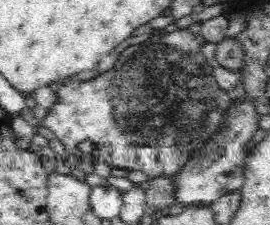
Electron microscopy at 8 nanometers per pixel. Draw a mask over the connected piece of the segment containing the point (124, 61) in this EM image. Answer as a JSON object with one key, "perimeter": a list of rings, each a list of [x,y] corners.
{"perimeter":[[[179,29],[166,35],[161,33],[161,35],[157,35],[157,37],[149,39],[149,41],[131,45],[125,51],[121,51],[121,55],[117,57],[117,63],[109,71],[98,73],[88,80],[69,80],[65,85],[60,85],[55,91],[56,99],[53,105],[47,109],[38,111],[38,125],[50,129],[55,138],[63,143],[66,153],[71,158],[77,158],[80,155],[78,147],[81,142],[90,141],[94,143],[97,149],[97,157],[109,165],[109,167],[123,167],[123,169],[129,169],[131,172],[137,170],[143,171],[148,178],[173,176],[185,165],[191,151],[199,149],[215,133],[221,124],[222,115],[231,101],[231,96],[220,88],[213,75],[213,68],[217,65],[214,55],[216,46],[217,43],[211,43],[199,38],[198,35],[191,34],[188,29]]]}

